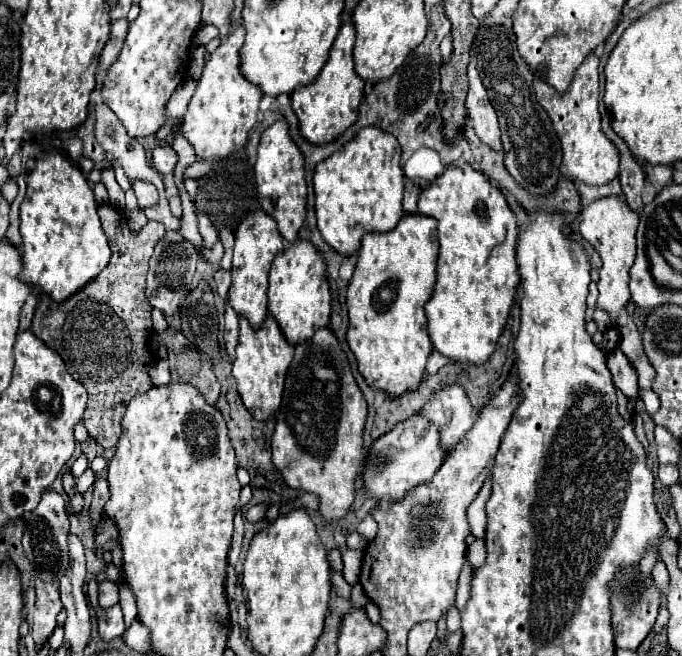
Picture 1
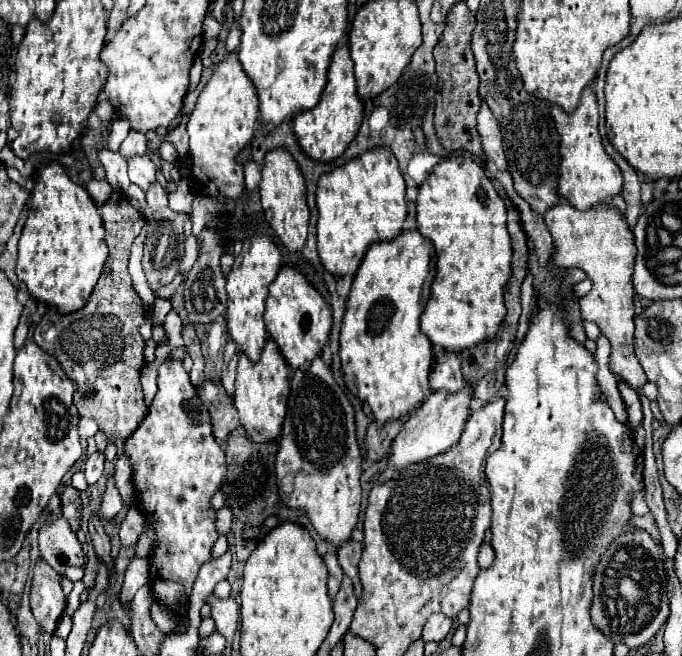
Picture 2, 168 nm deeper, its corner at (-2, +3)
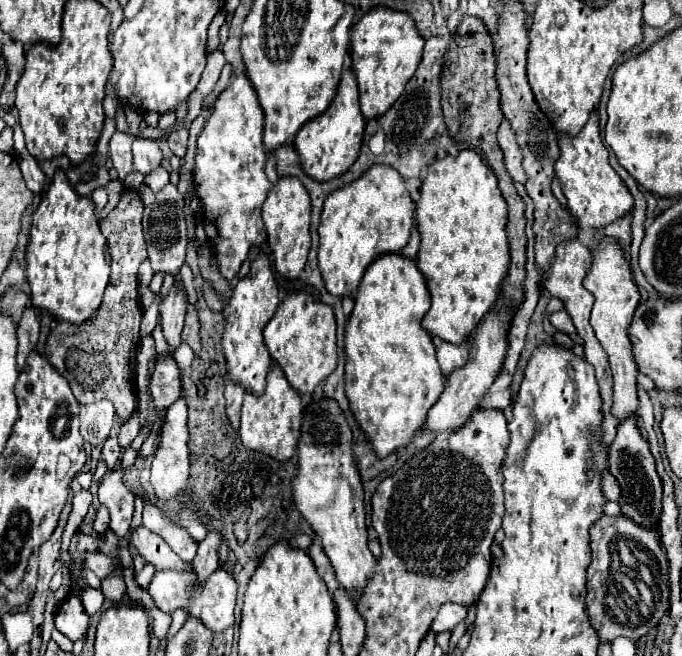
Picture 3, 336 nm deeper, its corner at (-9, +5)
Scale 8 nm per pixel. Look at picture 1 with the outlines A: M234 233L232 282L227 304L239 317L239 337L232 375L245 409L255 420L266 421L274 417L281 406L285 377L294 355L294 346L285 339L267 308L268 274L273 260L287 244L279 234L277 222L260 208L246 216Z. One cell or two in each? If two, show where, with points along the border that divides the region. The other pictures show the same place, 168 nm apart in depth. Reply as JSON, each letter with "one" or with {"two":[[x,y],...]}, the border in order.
{"A":{"two":[[267,314],[257,328],[252,327],[242,316],[239,317]]}}

